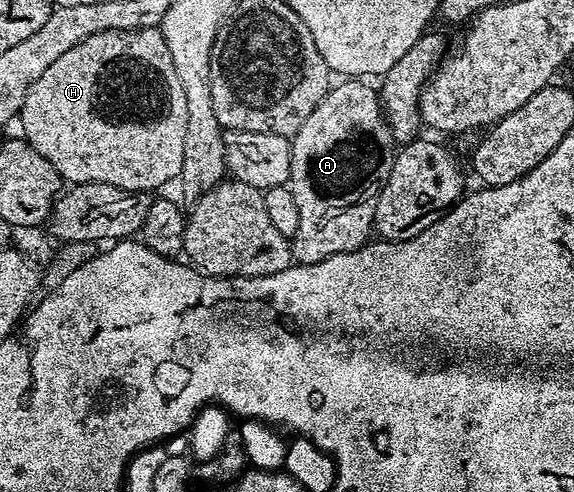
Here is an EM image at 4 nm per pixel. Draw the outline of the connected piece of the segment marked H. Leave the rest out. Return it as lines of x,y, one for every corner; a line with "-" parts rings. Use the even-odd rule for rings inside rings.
133,29
132,31
100,31
72,47
72,51
64,51
36,83
32,83
22,100
21,136
52,167
58,172
63,182
75,185
88,183
108,183
112,187
120,187
129,193
150,193
158,191
161,185
166,185
170,180
181,178
182,164
184,163
184,130
188,127
188,103
184,100
184,87
180,87
180,78
176,76
176,67
172,64
172,55
168,52
168,43
164,43
164,35
158,29

